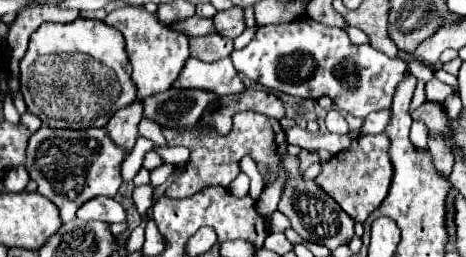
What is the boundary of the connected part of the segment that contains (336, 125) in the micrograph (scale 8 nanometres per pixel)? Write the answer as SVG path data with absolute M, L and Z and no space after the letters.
M329 110L327 116L325 116L325 126L329 132L333 134L339 134L339 136L345 136L345 134L351 134L351 128L345 120L345 116L339 112L339 110Z

